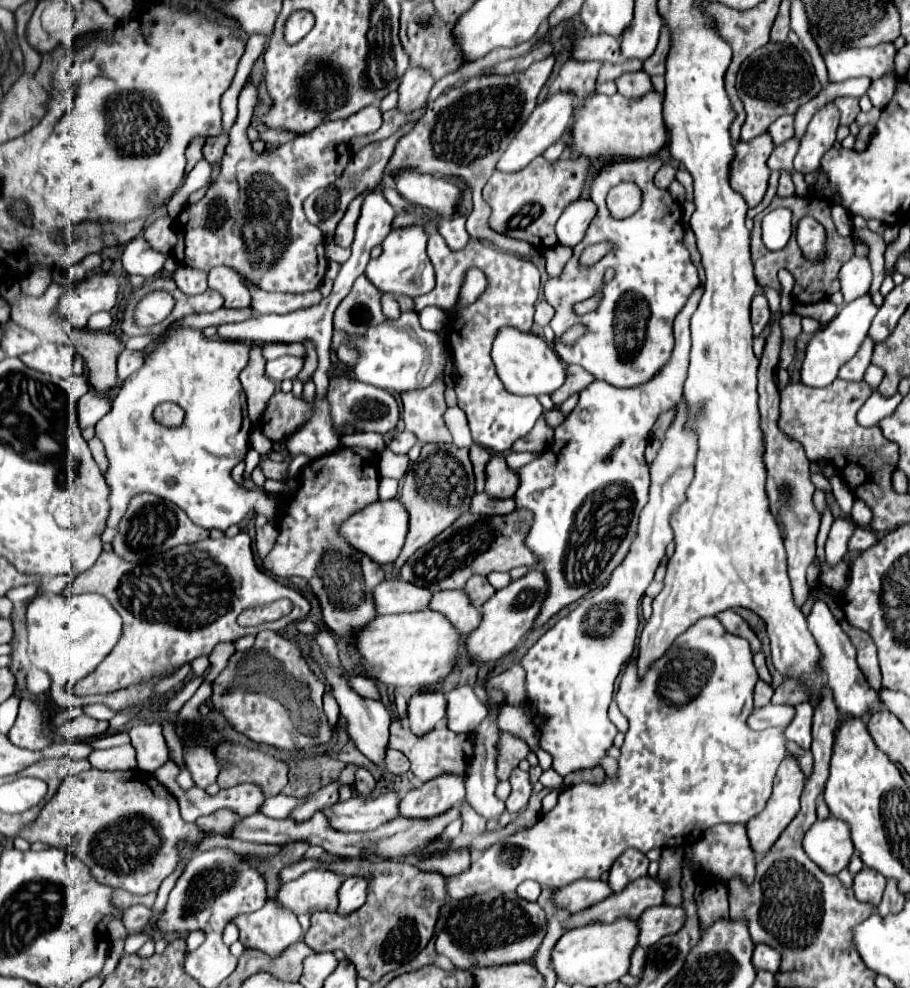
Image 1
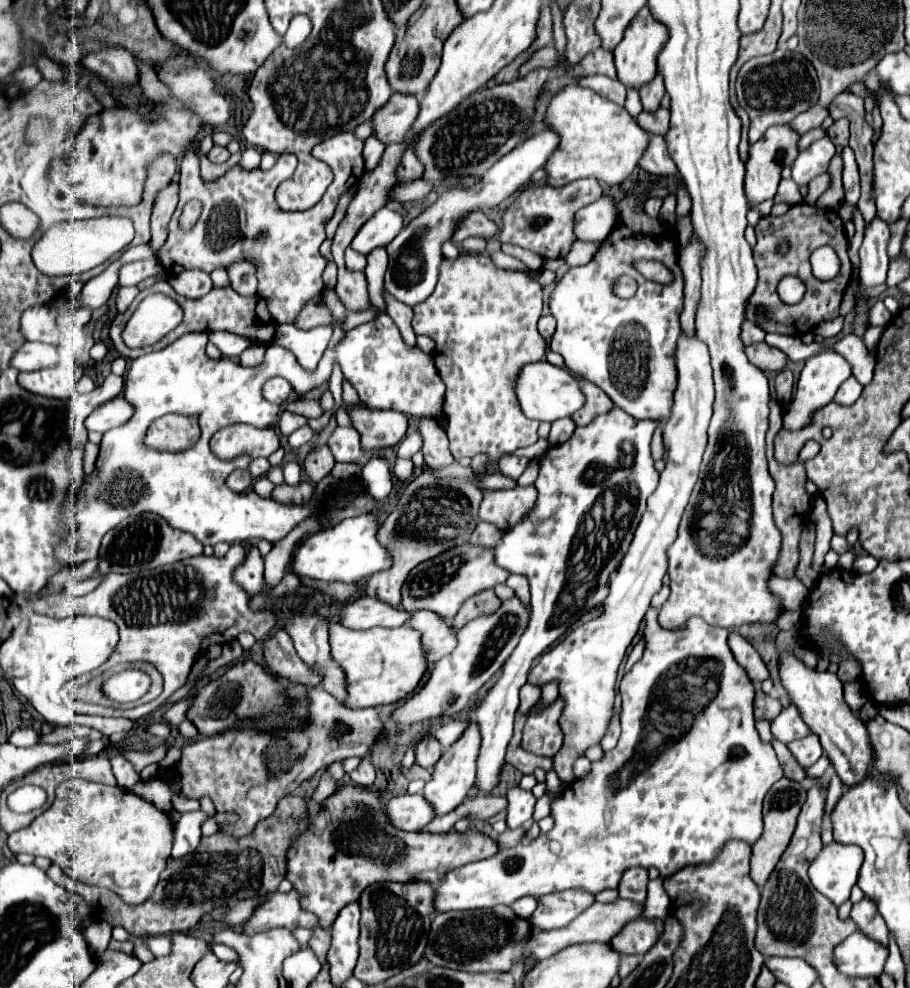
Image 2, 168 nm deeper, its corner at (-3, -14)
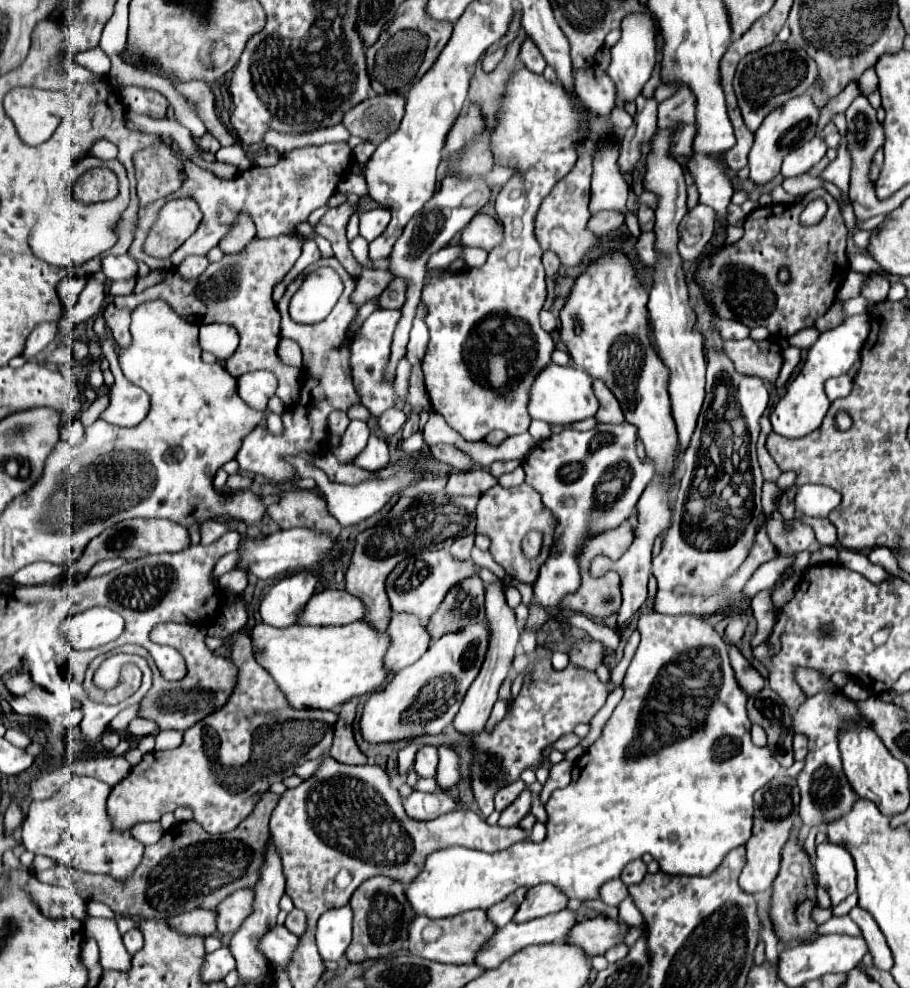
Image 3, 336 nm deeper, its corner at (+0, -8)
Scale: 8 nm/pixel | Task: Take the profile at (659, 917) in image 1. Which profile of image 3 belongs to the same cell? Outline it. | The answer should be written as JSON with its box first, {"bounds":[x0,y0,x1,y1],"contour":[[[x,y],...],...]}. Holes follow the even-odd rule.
{"bounds":[564,917,626,959],"contour":[[[592,917],[578,921],[564,941],[566,945],[578,945],[588,959],[596,955],[604,955],[610,947],[622,943],[626,933],[626,925],[606,919],[606,917]]]}

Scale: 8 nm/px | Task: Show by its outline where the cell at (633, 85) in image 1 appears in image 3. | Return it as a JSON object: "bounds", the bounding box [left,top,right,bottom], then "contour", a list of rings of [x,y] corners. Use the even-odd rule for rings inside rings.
{"bounds":[658,89,694,127],"contour":[[[680,89],[674,97],[658,105],[658,127],[668,127],[678,121],[694,125],[694,93],[690,89]]]}

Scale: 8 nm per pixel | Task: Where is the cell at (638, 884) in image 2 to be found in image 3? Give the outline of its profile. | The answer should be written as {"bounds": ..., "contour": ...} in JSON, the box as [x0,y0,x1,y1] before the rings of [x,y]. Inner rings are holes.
{"bounds":[620,859,648,885],"contour":[[[634,859],[634,861],[630,861],[630,863],[624,867],[620,879],[622,879],[626,885],[634,885],[634,883],[640,883],[640,881],[642,881],[642,877],[646,875],[646,871],[648,871],[646,863],[644,863],[642,859]]]}

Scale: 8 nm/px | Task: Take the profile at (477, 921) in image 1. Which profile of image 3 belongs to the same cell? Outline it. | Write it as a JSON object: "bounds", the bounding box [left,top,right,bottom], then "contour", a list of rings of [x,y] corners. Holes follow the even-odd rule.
{"bounds":[408,909,494,965],"contour":[[[476,909],[476,911],[466,911],[454,917],[446,917],[446,919],[428,919],[428,917],[414,917],[414,921],[410,921],[410,933],[408,933],[408,951],[430,959],[430,961],[442,961],[442,963],[454,963],[454,965],[462,965],[462,963],[474,963],[476,953],[482,949],[482,945],[488,941],[488,937],[494,933],[494,925],[488,921],[486,911]]]}

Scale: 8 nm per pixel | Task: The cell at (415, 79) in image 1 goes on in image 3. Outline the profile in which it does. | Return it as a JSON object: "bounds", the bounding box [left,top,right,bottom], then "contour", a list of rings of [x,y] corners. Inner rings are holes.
{"bounds":[342,95,402,145],"contour":[[[374,95],[350,109],[350,113],[346,113],[346,117],[342,119],[342,125],[350,131],[350,135],[378,145],[390,133],[394,133],[394,129],[398,129],[402,115],[402,95]]]}

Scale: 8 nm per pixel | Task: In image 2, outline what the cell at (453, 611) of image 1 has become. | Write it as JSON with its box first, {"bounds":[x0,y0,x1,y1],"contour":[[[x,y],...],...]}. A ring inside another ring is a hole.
{"bounds":[407,611,457,663],"contour":[[[415,611],[407,623],[423,633],[429,663],[437,663],[457,647],[457,631],[433,611]]]}

